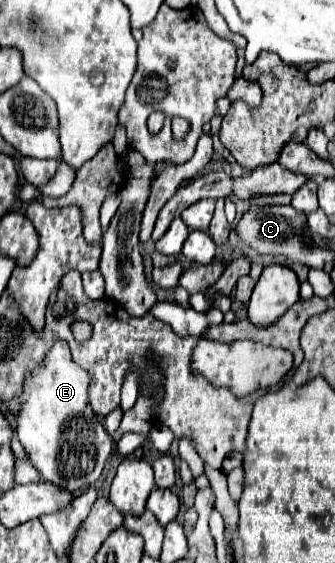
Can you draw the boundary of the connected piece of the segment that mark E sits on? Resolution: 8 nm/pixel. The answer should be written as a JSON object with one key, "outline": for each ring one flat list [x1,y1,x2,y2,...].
{"outline":[[56,340,42,364,26,376,24,388,18,396,18,440,42,480,58,484,60,488,66,488,66,492,78,492,94,484,114,448,112,436,104,430,90,406,88,384,90,376,84,368,72,362,68,342]]}

